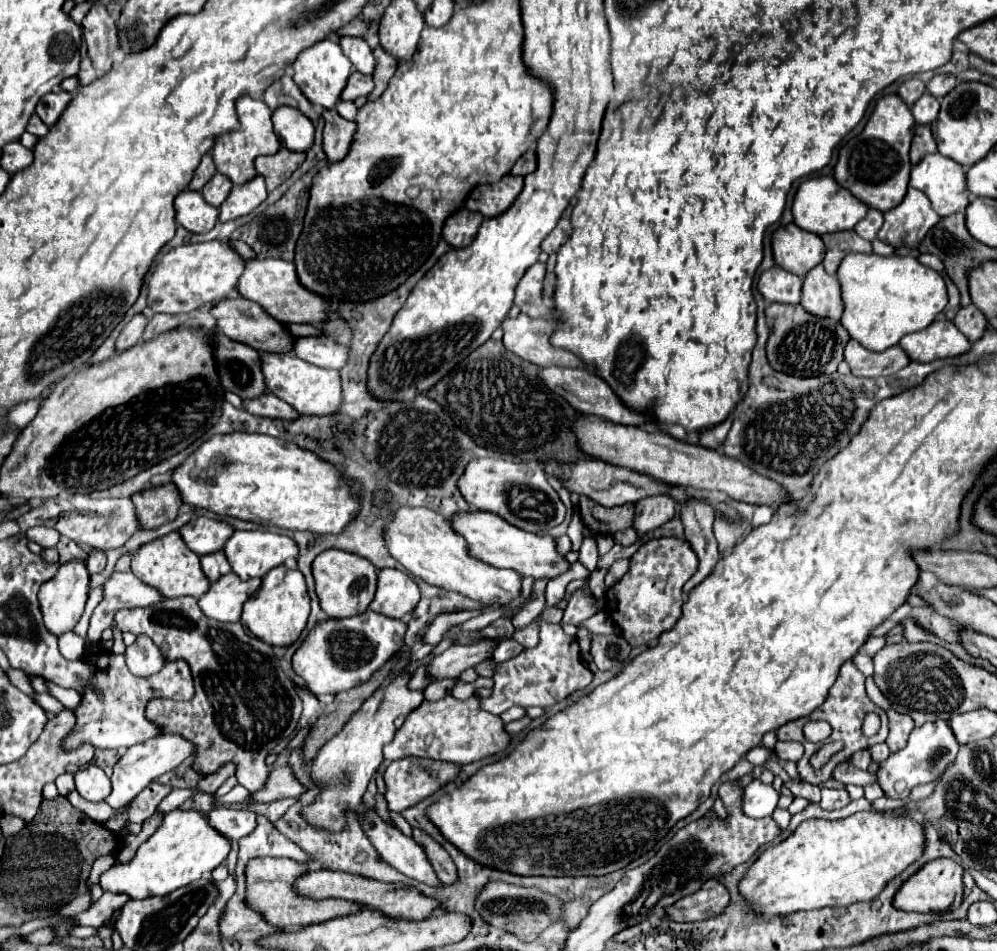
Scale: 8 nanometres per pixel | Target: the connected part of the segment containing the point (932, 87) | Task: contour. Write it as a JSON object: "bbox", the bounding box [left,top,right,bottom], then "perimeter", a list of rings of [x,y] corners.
{"bbox":[928,74,956,98],"perimeter":[[[936,74],[928,82],[928,92],[932,96],[936,96],[936,98],[944,98],[944,94],[948,94],[954,86],[956,86],[956,76],[952,76],[952,74]]]}

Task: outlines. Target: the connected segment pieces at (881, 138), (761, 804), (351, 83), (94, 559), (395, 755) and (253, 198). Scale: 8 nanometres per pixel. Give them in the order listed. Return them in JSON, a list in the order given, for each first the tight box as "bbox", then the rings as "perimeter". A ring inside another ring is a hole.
[{"bbox":[834,94,914,212],"perimeter":[[[890,94],[878,100],[866,128],[850,144],[844,144],[838,154],[834,178],[840,186],[850,190],[858,200],[880,212],[896,208],[906,194],[910,180],[910,158],[908,150],[914,134],[914,118],[906,102],[898,94]]]},{"bbox":[742,780,778,818],"perimeter":[[[754,780],[748,784],[748,790],[744,788],[742,798],[742,810],[750,818],[766,818],[772,816],[778,802],[778,792],[772,786],[762,784],[760,780]]]},{"bbox":[340,72,374,102],"perimeter":[[[352,72],[350,78],[348,78],[346,88],[342,90],[340,100],[350,100],[350,102],[354,102],[354,100],[360,98],[360,96],[368,96],[372,90],[374,90],[372,76],[366,76],[366,74],[360,74],[360,72]]]},{"bbox":[86,548,106,574],"perimeter":[[[94,548],[94,550],[88,554],[86,566],[88,566],[88,572],[90,572],[90,574],[102,572],[104,566],[106,566],[106,554],[104,554],[102,550],[96,550],[96,548]]]},{"bbox":[384,696,510,764],"perimeter":[[[446,696],[438,702],[422,702],[416,710],[406,716],[406,722],[396,732],[394,740],[384,746],[386,760],[394,762],[400,758],[416,756],[430,758],[454,764],[468,764],[474,760],[482,760],[504,750],[510,744],[510,736],[504,732],[504,722],[500,716],[480,710],[480,698],[474,696],[470,700],[456,700],[454,696]]]},{"bbox":[220,176,266,222],"perimeter":[[[254,176],[242,186],[234,186],[228,198],[220,206],[220,222],[228,222],[252,212],[266,200],[266,186],[264,176]]]}]

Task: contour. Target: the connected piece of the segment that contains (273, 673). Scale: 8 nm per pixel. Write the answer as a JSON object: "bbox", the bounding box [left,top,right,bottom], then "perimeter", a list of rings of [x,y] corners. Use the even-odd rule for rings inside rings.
{"bbox":[114,596,302,792],"perimeter":[[[190,596],[156,602],[156,606],[118,610],[114,614],[114,624],[120,632],[132,632],[136,636],[138,634],[150,636],[152,642],[162,650],[162,656],[166,660],[182,658],[190,666],[194,688],[196,688],[192,702],[170,702],[164,698],[156,698],[148,702],[146,718],[156,722],[162,734],[180,734],[196,746],[196,754],[190,766],[198,774],[202,776],[214,774],[222,764],[232,762],[236,764],[238,782],[250,792],[254,792],[256,788],[260,790],[268,776],[264,758],[280,740],[284,740],[296,730],[298,718],[302,714],[302,700],[298,692],[294,690],[294,684],[288,680],[288,676],[280,668],[280,662],[272,646],[268,646],[266,642],[260,642],[254,636],[248,636],[248,632],[242,628],[240,622],[224,624],[224,622],[206,618],[202,610],[198,608],[198,600]]]}

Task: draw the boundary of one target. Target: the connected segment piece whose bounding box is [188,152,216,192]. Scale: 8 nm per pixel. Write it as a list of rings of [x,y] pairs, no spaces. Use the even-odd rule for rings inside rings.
[[[208,152],[208,154],[204,154],[204,158],[200,160],[200,166],[196,168],[196,174],[194,174],[194,178],[192,178],[192,182],[190,182],[188,188],[200,192],[200,190],[204,188],[204,184],[206,184],[214,174],[216,174],[216,166],[214,166],[212,154]]]

